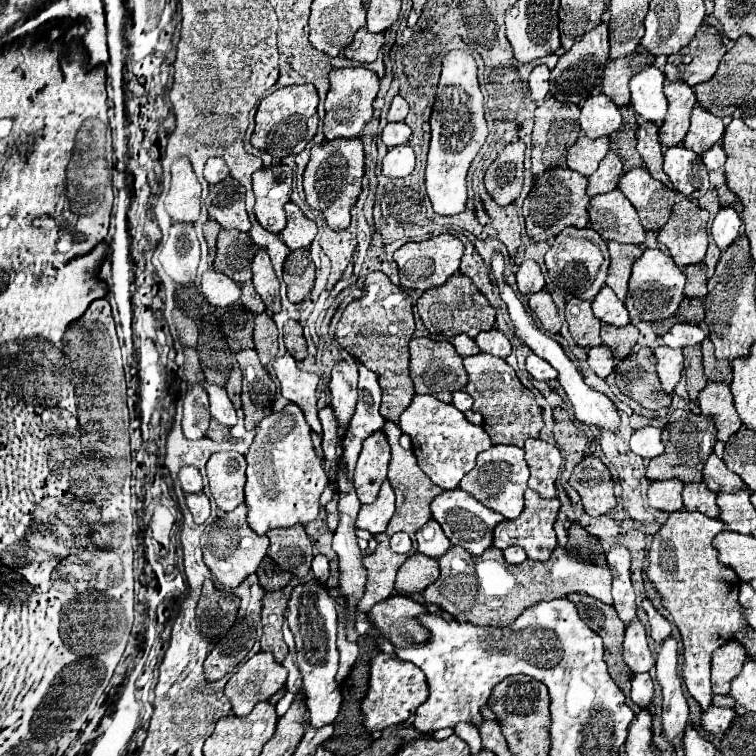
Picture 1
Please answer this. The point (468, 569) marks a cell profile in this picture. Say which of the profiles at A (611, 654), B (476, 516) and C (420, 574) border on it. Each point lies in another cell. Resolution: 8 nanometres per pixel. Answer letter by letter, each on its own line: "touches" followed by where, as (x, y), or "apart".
A: touches (590, 596)
B: touches (468, 552)
C: touches (436, 578)

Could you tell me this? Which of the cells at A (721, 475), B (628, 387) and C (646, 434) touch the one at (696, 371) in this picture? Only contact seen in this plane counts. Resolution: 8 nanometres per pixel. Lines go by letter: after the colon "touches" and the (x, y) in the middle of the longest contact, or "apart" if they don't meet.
A: apart
B: apart
C: apart

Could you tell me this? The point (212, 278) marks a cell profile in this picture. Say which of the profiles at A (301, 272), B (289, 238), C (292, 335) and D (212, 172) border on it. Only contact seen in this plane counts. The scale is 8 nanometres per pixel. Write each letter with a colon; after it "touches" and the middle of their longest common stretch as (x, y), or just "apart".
A: apart
B: apart
C: apart
D: apart

